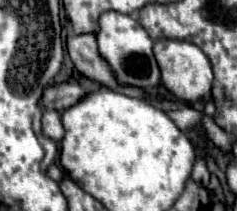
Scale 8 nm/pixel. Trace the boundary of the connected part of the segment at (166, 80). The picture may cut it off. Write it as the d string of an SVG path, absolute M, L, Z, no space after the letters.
M160 39L154 43L154 57L158 61L160 73L162 73L162 85L174 93L182 101L198 101L204 95L210 93L212 87L212 67L208 57L202 53L200 47L186 43L186 41L174 41L174 39Z

